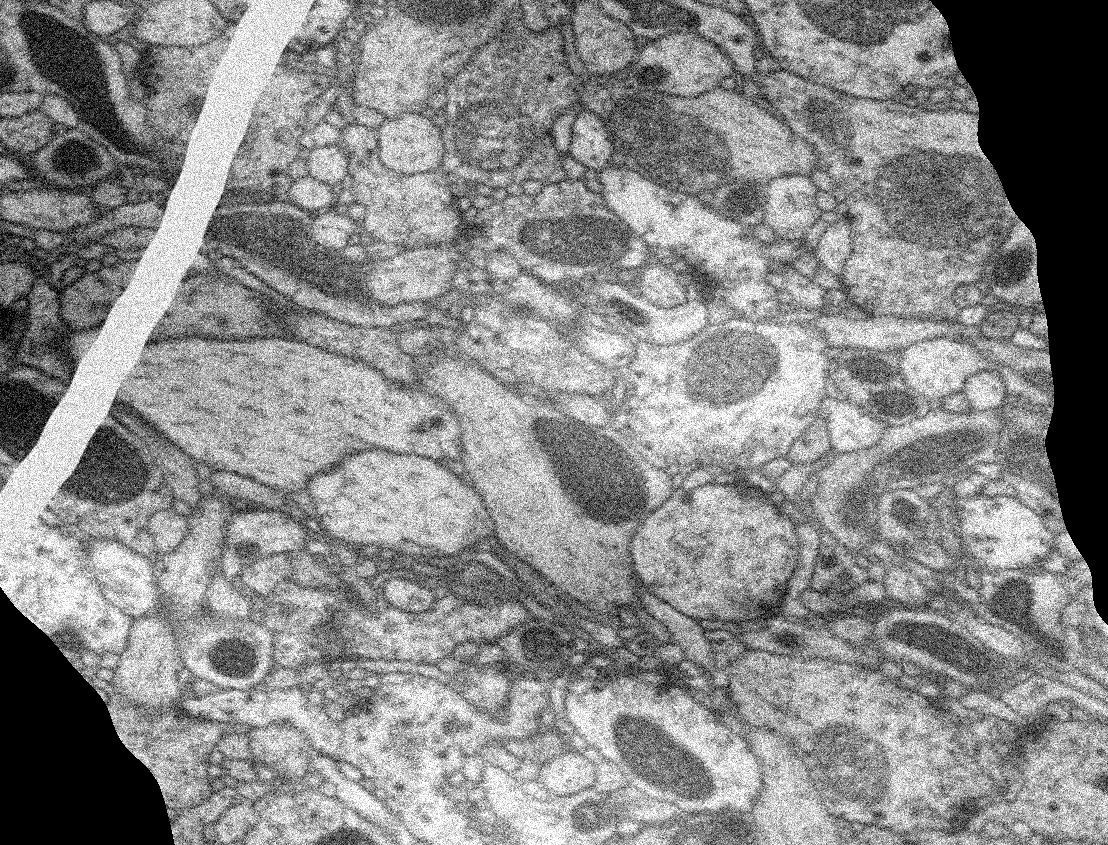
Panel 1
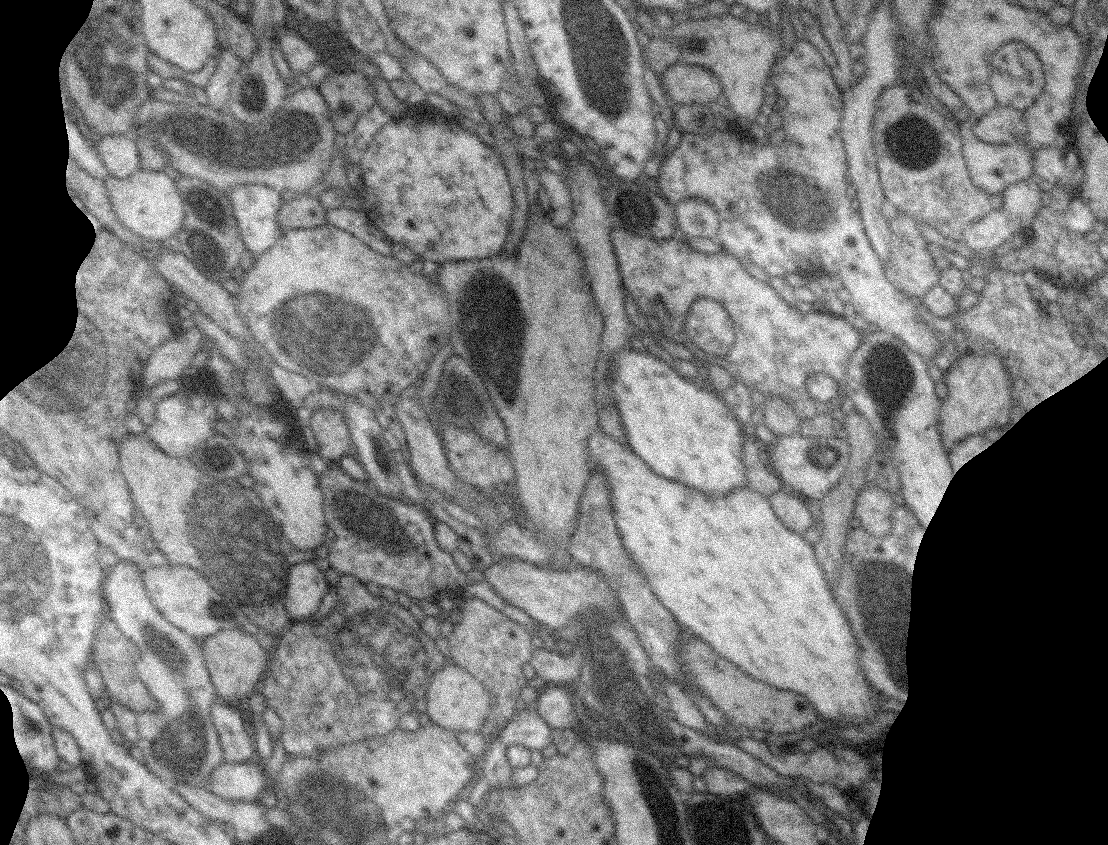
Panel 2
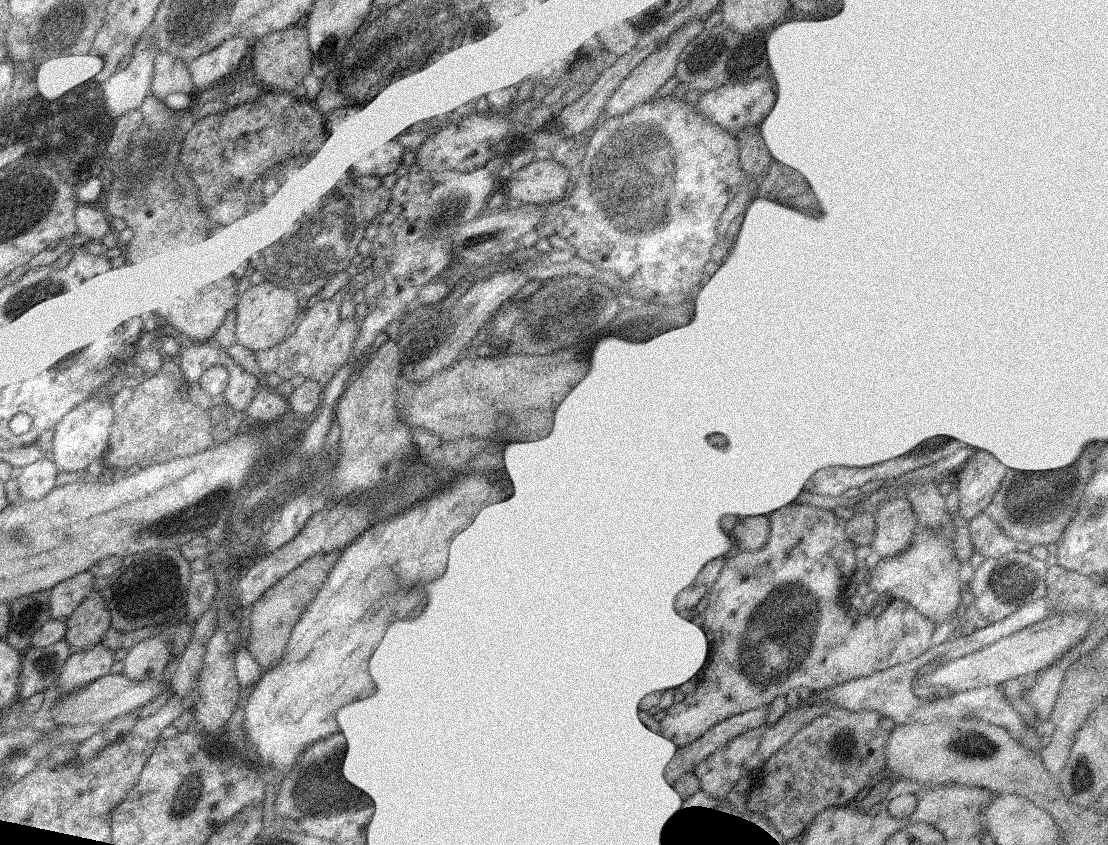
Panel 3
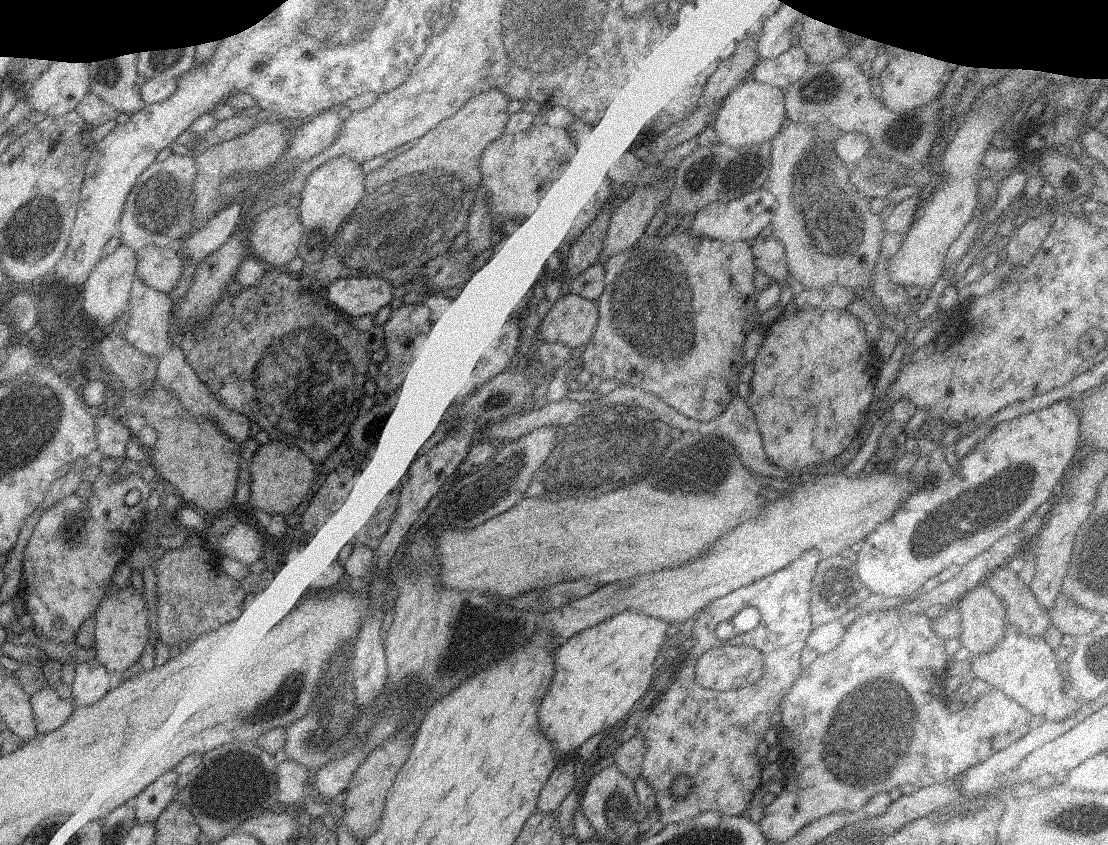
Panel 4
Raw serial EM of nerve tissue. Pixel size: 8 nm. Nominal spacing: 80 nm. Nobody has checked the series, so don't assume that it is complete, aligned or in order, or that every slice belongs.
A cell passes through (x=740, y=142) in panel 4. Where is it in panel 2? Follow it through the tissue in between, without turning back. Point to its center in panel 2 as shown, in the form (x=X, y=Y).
(x=148, y=202)

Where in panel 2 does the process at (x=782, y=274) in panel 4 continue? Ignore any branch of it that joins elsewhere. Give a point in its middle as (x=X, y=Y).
(x=302, y=212)

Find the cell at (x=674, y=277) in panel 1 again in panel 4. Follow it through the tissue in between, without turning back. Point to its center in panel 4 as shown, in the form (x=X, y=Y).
(x=573, y=321)

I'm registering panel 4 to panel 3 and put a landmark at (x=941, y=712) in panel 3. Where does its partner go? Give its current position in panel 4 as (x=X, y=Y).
(x=1054, y=790)

